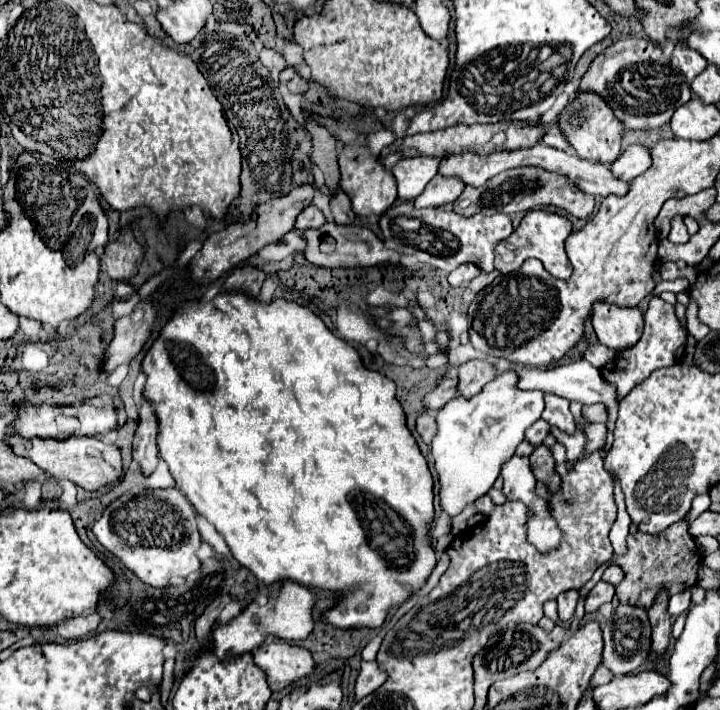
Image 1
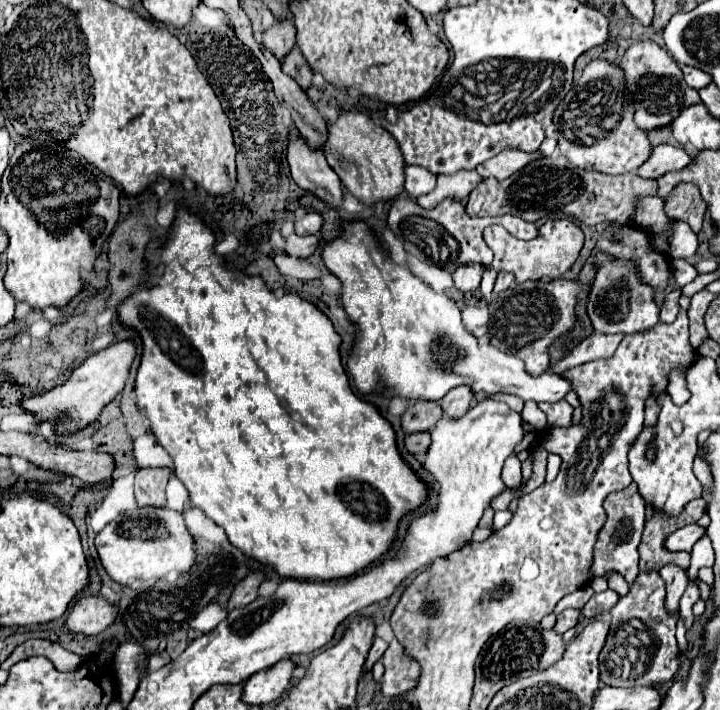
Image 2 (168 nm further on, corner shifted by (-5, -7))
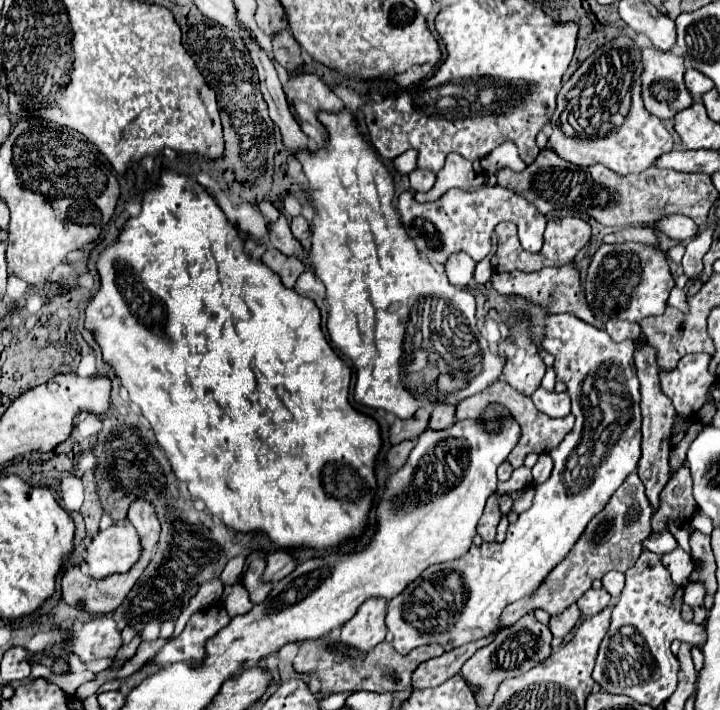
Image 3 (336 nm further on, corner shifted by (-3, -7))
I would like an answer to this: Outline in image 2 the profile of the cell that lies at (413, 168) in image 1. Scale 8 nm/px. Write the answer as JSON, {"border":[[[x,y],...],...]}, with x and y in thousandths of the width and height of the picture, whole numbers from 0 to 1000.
{"border":[[[565,234],[563,237],[563,268],[571,279],[582,279],[588,273],[596,273],[604,265],[604,245],[593,242],[590,237]]]}

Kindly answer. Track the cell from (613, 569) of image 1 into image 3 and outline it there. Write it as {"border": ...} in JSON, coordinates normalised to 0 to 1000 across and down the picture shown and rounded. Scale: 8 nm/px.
{"border":[[[846,806],[846,808],[838,811],[838,828],[840,828],[851,842],[857,842],[857,839],[863,837],[865,823],[868,823],[868,814],[865,814],[863,806]]]}

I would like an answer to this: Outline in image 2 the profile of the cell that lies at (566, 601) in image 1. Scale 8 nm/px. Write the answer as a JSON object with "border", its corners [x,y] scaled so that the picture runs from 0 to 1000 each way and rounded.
{"border":[[[788,856],[788,859],[782,859],[782,862],[774,868],[774,879],[771,879],[768,887],[771,887],[774,893],[785,893],[788,887],[793,887],[793,885],[801,882],[804,868],[807,868],[807,862],[799,859],[799,856]]]}

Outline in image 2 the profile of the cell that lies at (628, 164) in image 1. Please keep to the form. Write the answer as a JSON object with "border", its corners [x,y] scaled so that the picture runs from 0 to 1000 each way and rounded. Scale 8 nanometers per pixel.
{"border":[[[918,203],[918,206],[907,208],[901,225],[885,242],[893,251],[915,251],[926,242],[949,239],[951,234],[960,231],[960,225],[963,225],[963,220],[957,220],[949,208]]]}

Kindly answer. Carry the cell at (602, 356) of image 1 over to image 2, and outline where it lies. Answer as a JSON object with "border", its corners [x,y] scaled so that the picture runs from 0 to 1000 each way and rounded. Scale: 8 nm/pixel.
{"border":[[[821,470],[813,482],[807,482],[788,504],[782,504],[774,511],[765,511],[761,520],[776,527],[788,518],[796,518],[810,510],[810,504],[826,507],[826,504],[843,504],[851,501],[860,482],[868,476],[868,470]]]}

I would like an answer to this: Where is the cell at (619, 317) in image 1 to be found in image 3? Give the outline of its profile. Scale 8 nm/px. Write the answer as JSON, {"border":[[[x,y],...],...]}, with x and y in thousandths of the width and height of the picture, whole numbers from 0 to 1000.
{"border":[[[838,344],[815,380],[813,392],[813,423],[821,439],[838,456],[846,451],[890,454],[904,445],[915,445],[926,434],[926,420],[938,403],[929,372],[921,352],[907,352],[896,344]]]}

